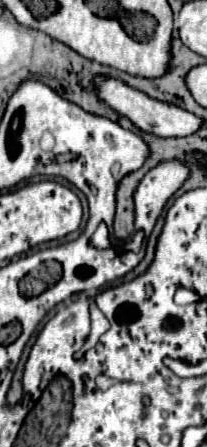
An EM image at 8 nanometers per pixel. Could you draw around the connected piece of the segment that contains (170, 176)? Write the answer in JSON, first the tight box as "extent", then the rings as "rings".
{"extent":[133,160,191,231],"rings":[[[167,160],[167,162],[161,162],[159,166],[151,168],[143,176],[137,196],[133,194],[133,198],[137,198],[135,208],[140,208],[137,210],[137,218],[135,218],[135,222],[137,222],[135,231],[148,228],[152,220],[156,223],[156,218],[158,219],[161,215],[167,200],[189,178],[189,172],[191,172],[191,168],[187,166],[187,162]]]}

